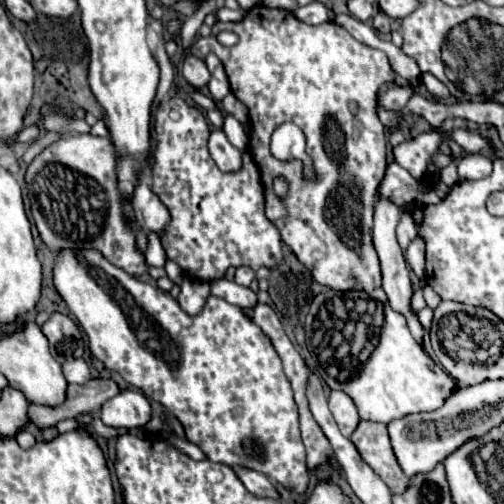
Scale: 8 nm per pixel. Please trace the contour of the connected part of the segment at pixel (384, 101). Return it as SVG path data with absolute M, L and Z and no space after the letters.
M412 85L398 87L398 89L390 89L390 91L386 91L386 93L380 95L378 105L380 105L382 109L386 109L386 111L400 111L400 109L408 103L408 99L410 99L412 95L414 95Z

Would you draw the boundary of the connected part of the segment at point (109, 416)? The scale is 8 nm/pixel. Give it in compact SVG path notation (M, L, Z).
M120 391L100 409L100 419L108 427L142 427L150 419L150 403L140 391Z

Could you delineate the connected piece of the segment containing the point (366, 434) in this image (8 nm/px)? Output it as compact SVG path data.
M360 421L352 433L352 443L360 451L362 459L382 477L382 481L392 489L392 493L402 493L408 487L408 477L402 473L384 423Z

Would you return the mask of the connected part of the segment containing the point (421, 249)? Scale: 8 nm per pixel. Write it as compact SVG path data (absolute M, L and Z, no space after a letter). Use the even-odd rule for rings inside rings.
M416 237L410 243L408 249L404 251L404 257L412 271L416 273L416 277L425 278L425 243L420 237Z

